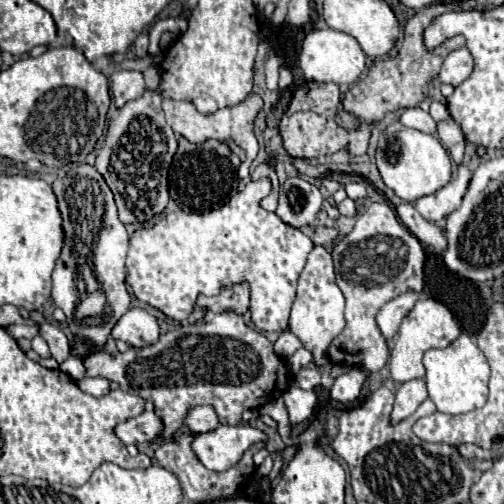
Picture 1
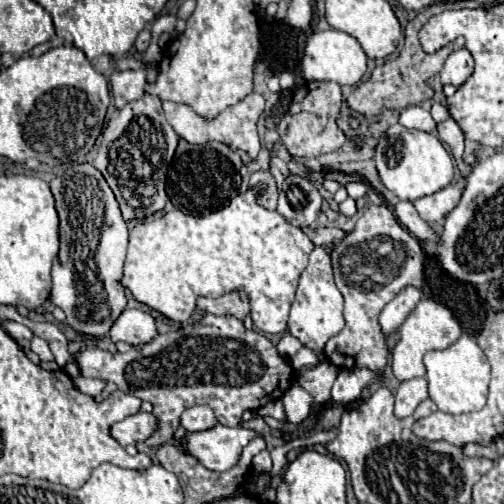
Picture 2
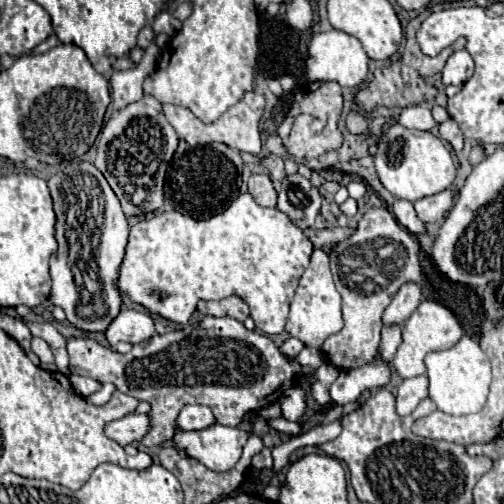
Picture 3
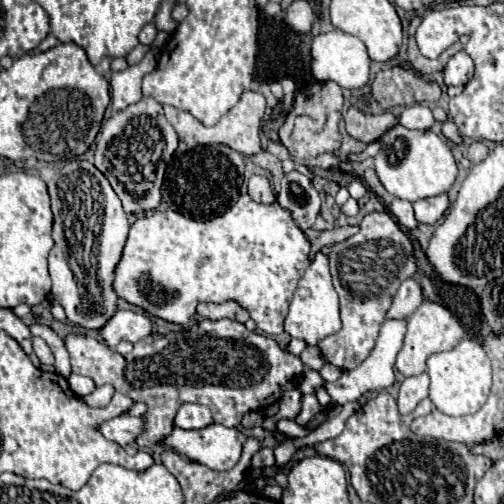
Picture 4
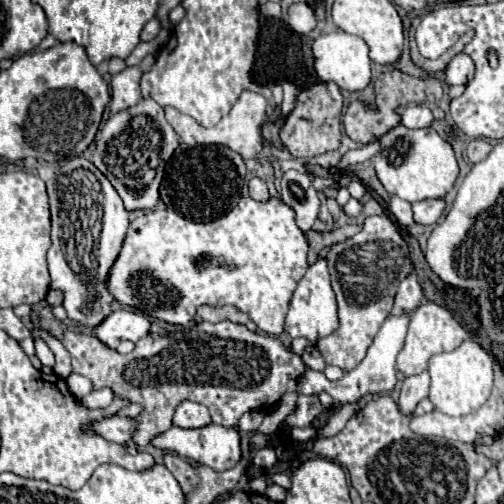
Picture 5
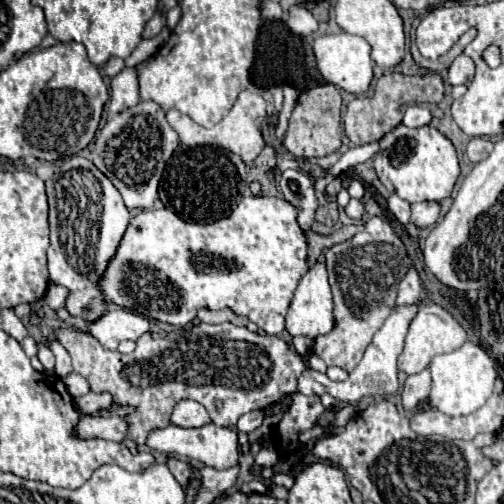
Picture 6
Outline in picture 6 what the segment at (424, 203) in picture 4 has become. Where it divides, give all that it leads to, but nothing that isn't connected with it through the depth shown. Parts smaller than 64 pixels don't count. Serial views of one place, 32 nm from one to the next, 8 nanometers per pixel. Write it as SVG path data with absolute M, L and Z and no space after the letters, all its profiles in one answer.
M418 202L412 204L412 216L410 222L418 228L428 228L434 226L440 214L440 204L432 204L432 202Z

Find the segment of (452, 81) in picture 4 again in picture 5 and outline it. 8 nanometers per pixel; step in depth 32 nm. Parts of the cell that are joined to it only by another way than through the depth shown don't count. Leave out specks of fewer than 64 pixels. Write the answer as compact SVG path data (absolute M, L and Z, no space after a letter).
M464 52L458 54L446 68L446 82L452 84L468 84L474 76L474 62Z

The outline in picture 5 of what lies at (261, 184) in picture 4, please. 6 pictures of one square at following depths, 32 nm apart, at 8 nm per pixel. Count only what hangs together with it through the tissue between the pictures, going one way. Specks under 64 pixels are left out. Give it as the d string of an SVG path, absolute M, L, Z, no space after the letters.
M252 178L250 180L250 196L256 198L256 200L268 200L268 190L266 190L266 184L260 180L260 178Z

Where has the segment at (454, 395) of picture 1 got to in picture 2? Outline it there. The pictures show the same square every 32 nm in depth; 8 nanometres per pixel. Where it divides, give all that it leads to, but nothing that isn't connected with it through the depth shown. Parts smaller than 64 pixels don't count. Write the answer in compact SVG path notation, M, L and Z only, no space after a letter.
M462 334L456 344L446 350L434 350L424 356L428 370L428 392L438 410L448 414L468 414L484 408L490 382L490 364L480 350L480 346L468 336Z

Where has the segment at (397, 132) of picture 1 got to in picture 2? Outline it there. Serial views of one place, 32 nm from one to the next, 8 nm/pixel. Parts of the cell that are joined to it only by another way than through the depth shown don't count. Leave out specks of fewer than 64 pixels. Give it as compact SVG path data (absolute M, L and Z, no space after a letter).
M402 124L390 126L378 140L374 162L380 174L382 184L400 200L414 202L422 196L434 194L446 188L454 178L454 162L452 154L442 146L442 142L420 130L408 130Z

